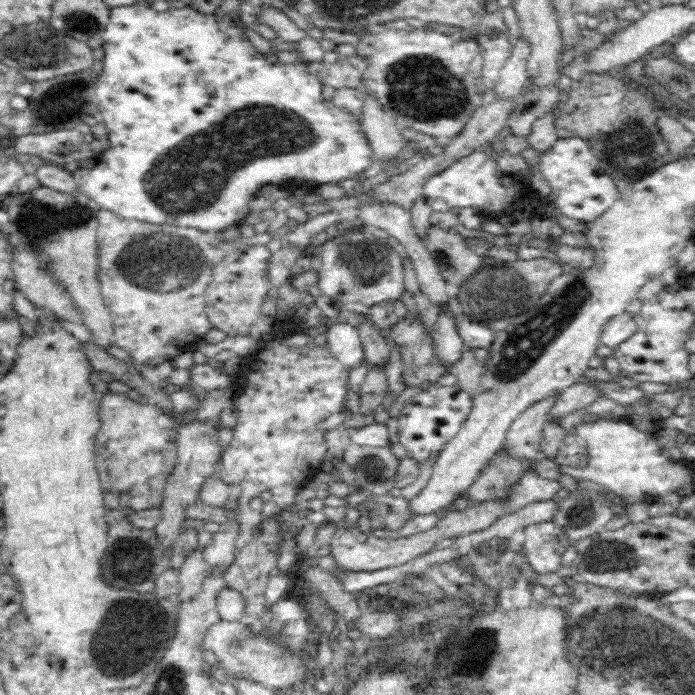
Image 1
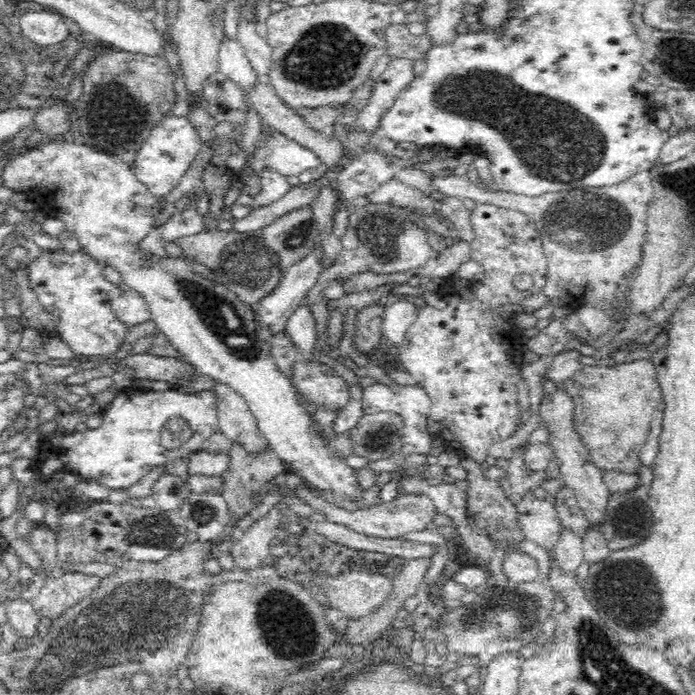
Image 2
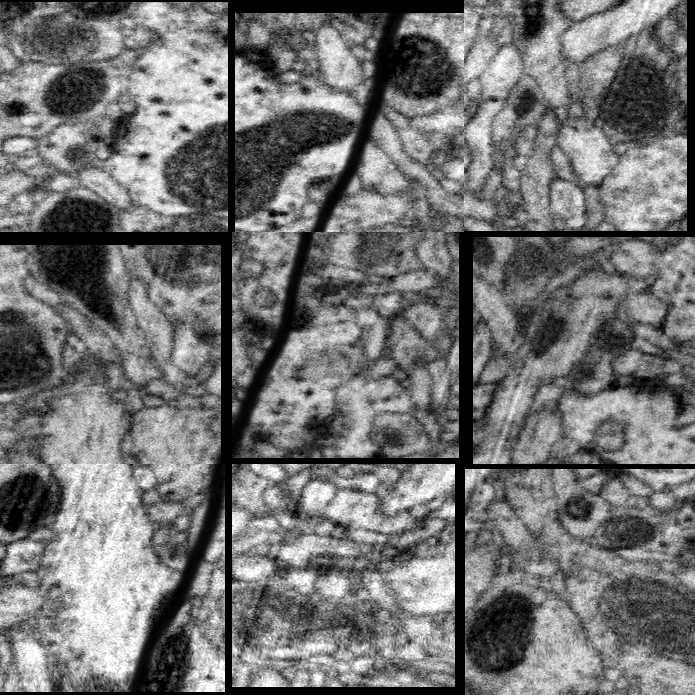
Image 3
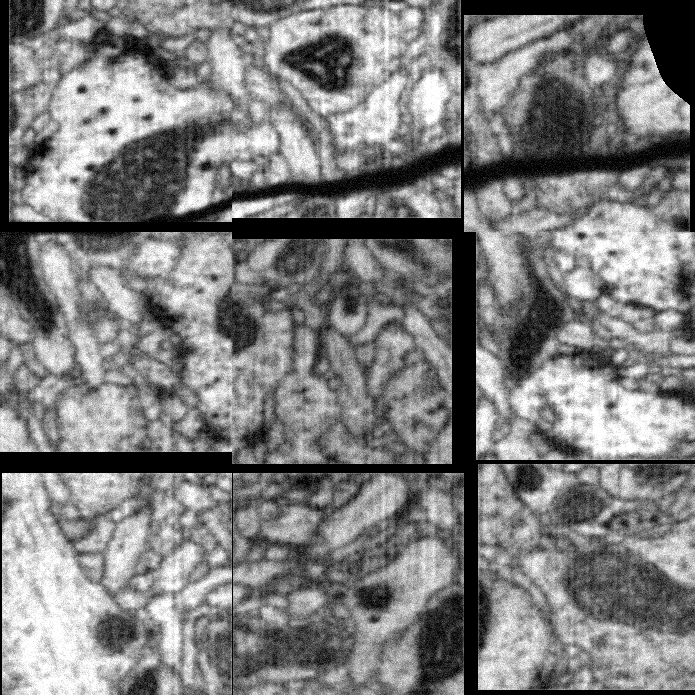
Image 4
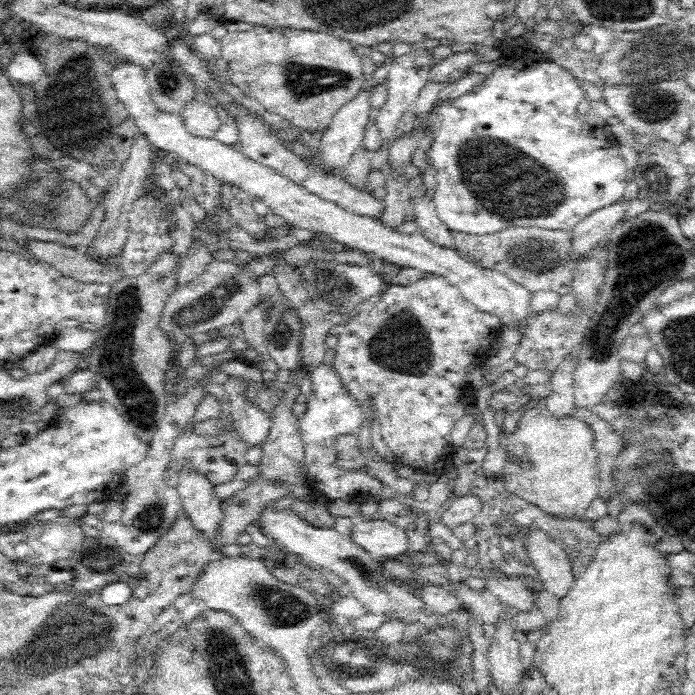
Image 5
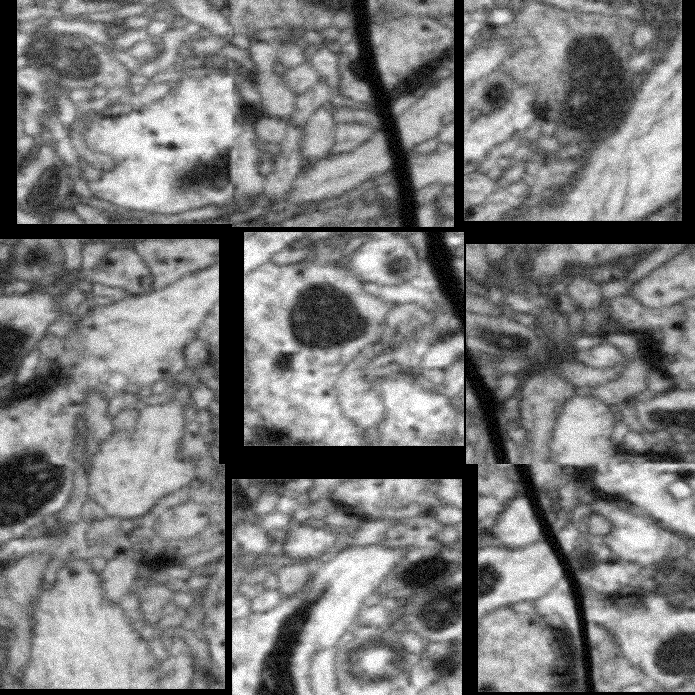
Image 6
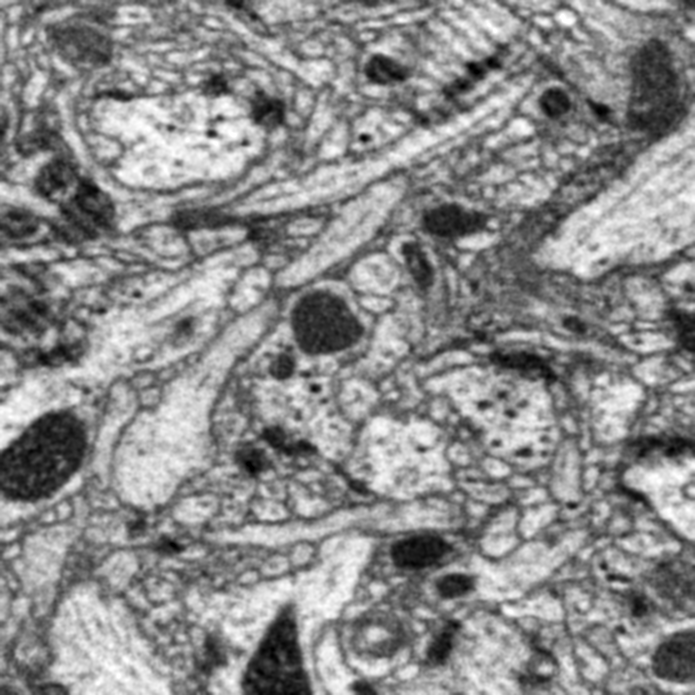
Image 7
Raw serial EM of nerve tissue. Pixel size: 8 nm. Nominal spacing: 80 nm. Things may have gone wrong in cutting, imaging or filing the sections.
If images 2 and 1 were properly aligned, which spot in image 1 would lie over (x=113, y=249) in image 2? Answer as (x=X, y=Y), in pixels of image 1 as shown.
(x=634, y=272)

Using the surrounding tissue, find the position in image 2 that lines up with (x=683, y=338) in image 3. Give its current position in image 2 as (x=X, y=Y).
(x=96, y=342)

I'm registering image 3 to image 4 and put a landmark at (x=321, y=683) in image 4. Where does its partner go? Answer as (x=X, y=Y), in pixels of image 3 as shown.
(x=357, y=659)

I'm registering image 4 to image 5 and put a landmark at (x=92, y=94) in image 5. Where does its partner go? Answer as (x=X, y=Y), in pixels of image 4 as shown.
(x=532, y=98)

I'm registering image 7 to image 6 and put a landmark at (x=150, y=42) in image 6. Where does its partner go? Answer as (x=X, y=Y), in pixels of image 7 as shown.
(x=163, y=28)

